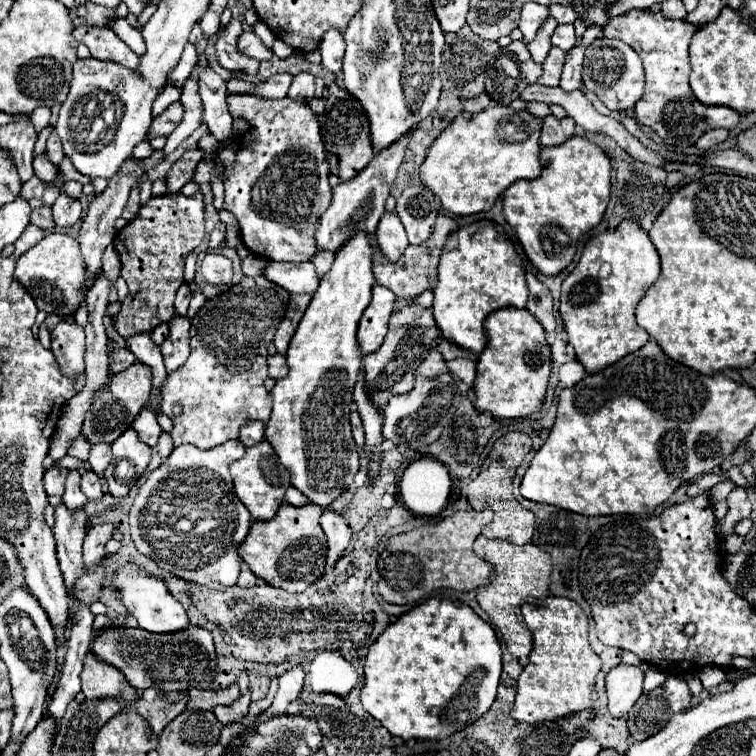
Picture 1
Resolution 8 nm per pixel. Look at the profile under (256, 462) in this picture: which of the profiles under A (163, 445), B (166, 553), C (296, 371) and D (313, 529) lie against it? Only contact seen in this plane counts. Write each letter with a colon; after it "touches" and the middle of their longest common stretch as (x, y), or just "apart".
A: apart
B: touches (233, 486)
C: touches (279, 460)
D: touches (269, 518)

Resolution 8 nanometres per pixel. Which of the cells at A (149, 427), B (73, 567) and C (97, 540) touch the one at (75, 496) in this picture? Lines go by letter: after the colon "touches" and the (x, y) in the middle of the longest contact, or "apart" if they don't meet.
A: apart
B: touches (69, 508)
C: apart

